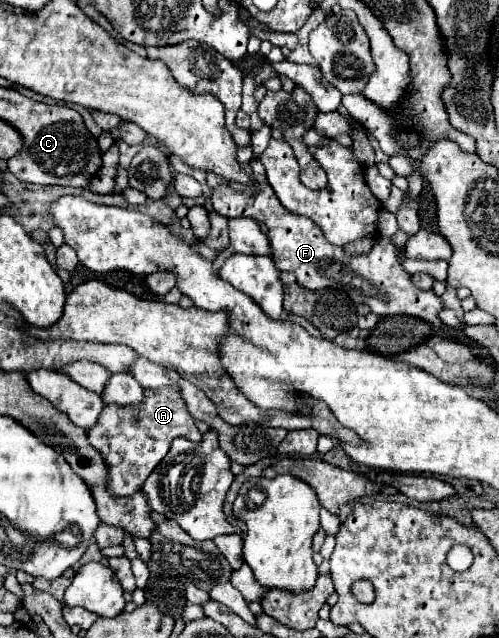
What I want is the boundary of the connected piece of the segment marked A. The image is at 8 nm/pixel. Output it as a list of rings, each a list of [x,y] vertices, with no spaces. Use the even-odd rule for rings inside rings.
[[[163,386],[157,390],[145,388],[143,400],[137,406],[105,404],[97,424],[91,430],[87,430],[89,444],[105,458],[109,470],[107,490],[113,496],[131,496],[139,492],[145,478],[167,456],[171,442],[177,436],[185,436],[193,442],[201,442],[203,438],[191,414],[187,412],[185,402],[177,392],[177,386]]]

